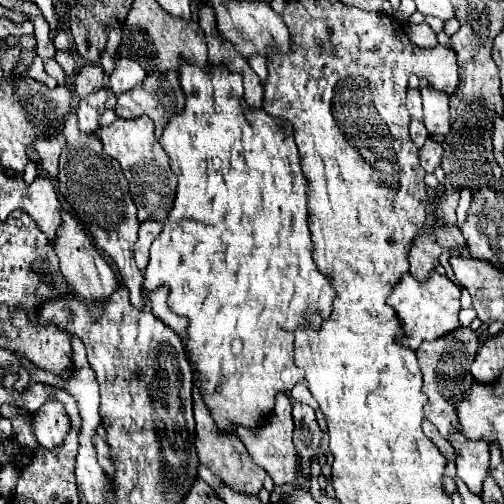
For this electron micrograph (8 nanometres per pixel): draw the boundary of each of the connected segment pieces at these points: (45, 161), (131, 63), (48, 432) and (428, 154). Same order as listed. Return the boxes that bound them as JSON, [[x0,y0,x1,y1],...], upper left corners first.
[[34,134,66,178],[110,60,146,96],[34,400,70,448],[420,140,442,172]]

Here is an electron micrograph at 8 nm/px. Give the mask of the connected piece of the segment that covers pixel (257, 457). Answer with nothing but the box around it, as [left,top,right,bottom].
[236,396,300,486]

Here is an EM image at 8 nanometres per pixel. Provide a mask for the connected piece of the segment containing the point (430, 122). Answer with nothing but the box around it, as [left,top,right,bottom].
[422,86,450,134]

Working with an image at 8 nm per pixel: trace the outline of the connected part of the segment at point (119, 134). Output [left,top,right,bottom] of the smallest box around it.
[98,116,176,222]

